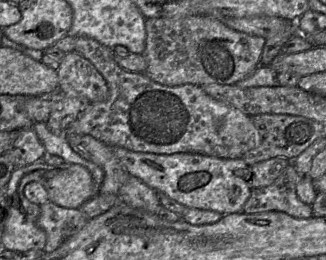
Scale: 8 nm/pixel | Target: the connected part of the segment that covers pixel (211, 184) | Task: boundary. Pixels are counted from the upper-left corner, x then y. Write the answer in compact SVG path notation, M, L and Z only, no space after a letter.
M118 146L112 147L112 152L130 176L188 208L211 210L222 215L238 213L251 194L251 170L242 159L224 159L194 153L162 155L133 152Z

